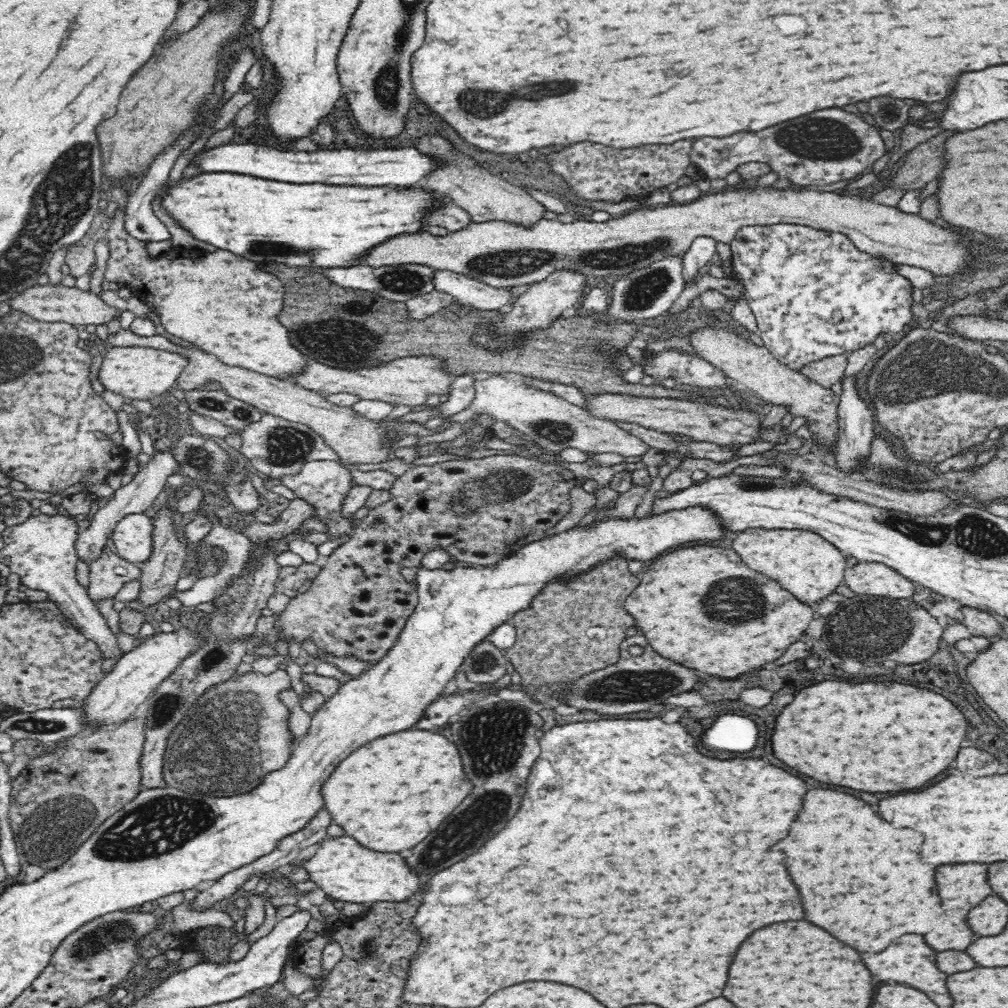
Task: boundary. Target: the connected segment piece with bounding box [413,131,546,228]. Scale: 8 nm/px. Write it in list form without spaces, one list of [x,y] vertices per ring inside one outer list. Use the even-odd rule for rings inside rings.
[[[438,131],[436,134],[428,133],[419,136],[413,148],[417,148],[422,154],[431,156],[439,162],[439,165],[418,185],[426,191],[434,191],[448,197],[470,216],[472,223],[512,222],[517,226],[530,228],[545,218],[546,207],[537,202],[522,187],[512,185],[498,175],[491,174],[474,158],[467,157],[457,150],[446,138],[440,136]]]

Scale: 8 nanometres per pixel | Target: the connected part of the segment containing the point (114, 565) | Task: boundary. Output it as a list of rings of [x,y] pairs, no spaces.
[[[104,546],[98,560],[89,564],[88,596],[98,604],[100,600],[114,598],[117,592],[130,580],[139,580],[141,570],[122,557],[118,557],[110,548]]]

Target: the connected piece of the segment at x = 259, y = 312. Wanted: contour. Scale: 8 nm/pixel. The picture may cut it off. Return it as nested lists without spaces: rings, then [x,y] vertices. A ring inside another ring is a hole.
[[[119,210],[107,230],[110,256],[104,274],[105,280],[126,283],[132,290],[132,296],[149,298],[149,307],[159,316],[164,331],[168,331],[172,337],[196,345],[228,366],[247,368],[266,376],[290,380],[295,384],[293,376],[305,369],[309,358],[292,345],[291,334],[277,318],[284,302],[284,286],[278,277],[263,272],[262,266],[258,266],[256,262],[250,262],[228,250],[216,250],[203,255],[187,251],[168,258],[148,257],[145,241],[126,232],[124,218],[125,213]]]

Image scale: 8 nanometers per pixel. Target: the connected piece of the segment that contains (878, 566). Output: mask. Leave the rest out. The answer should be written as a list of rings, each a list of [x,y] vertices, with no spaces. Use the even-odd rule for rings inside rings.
[[[859,561],[845,569],[844,583],[856,594],[909,598],[914,594],[915,584],[898,571],[880,562]]]

